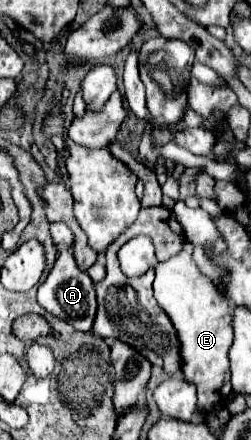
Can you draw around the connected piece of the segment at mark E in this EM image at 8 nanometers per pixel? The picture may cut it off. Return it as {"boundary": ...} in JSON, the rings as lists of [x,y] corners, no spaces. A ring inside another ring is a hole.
{"boundary":[[[186,238],[182,250],[176,256],[156,266],[154,298],[178,330],[184,360],[182,374],[190,384],[198,388],[198,408],[202,412],[208,412],[216,404],[224,402],[222,384],[230,382],[228,350],[234,340],[234,306],[220,294],[218,284],[200,272],[192,258],[192,250],[194,244]]]}

